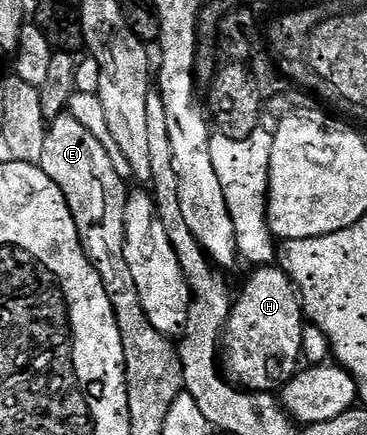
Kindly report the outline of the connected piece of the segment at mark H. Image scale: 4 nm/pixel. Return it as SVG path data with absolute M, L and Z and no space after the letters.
M260 267L244 285L232 314L228 317L228 326L222 329L222 357L226 362L226 373L241 390L253 393L272 393L288 384L290 378L302 365L302 335L306 324L300 295L296 284L279 267Z

